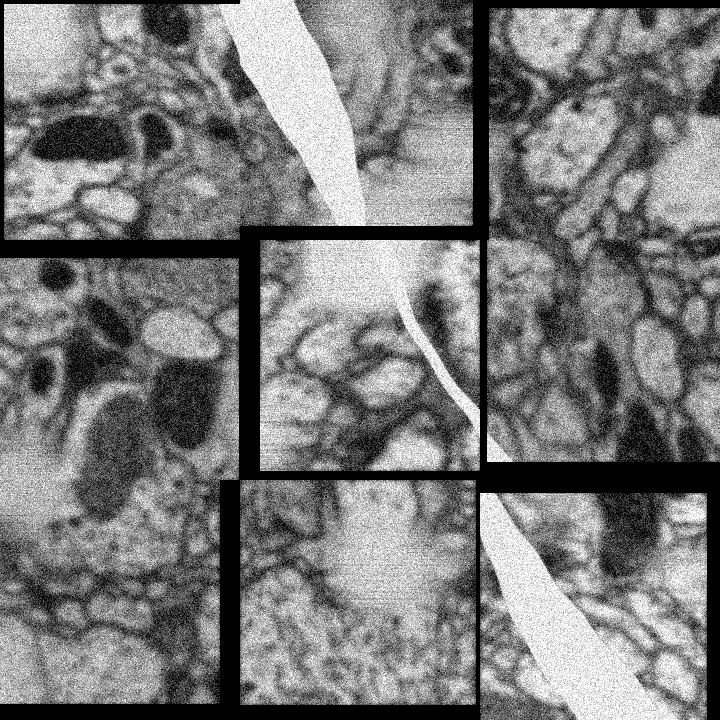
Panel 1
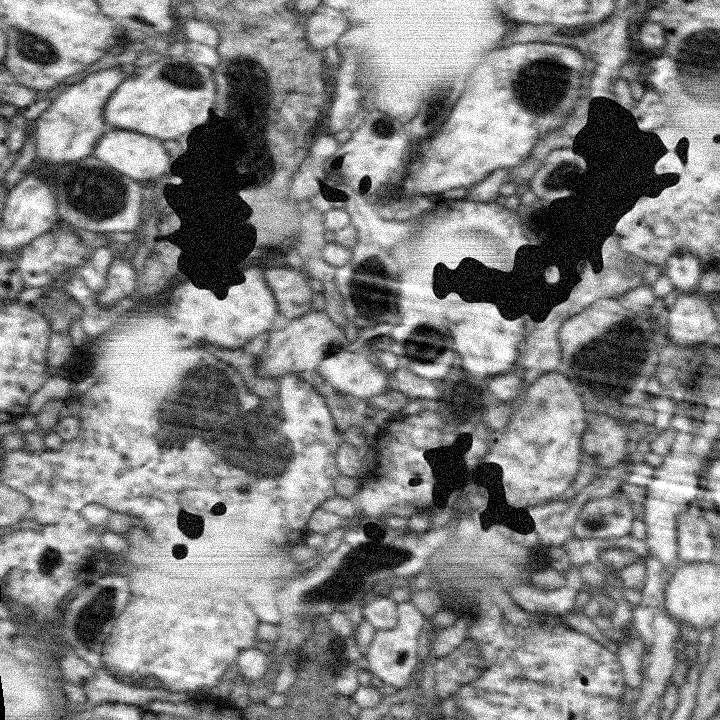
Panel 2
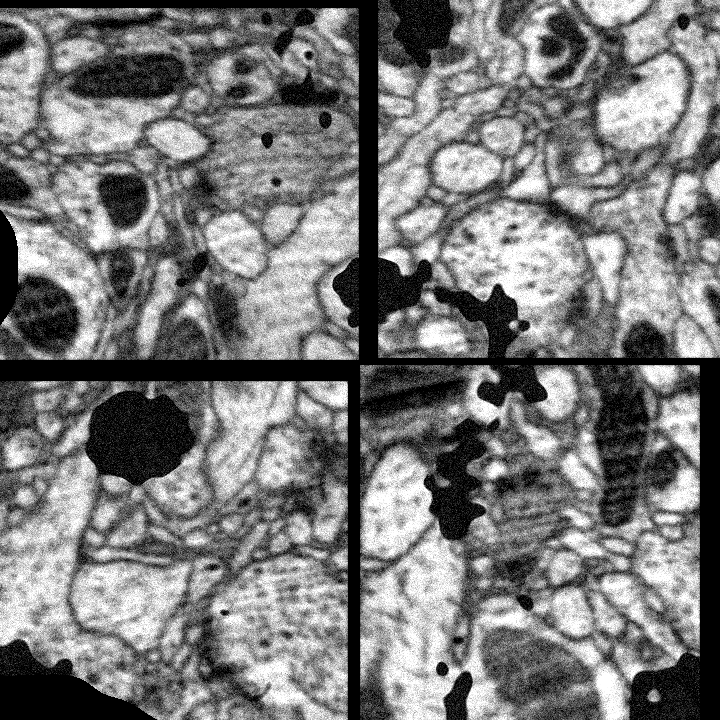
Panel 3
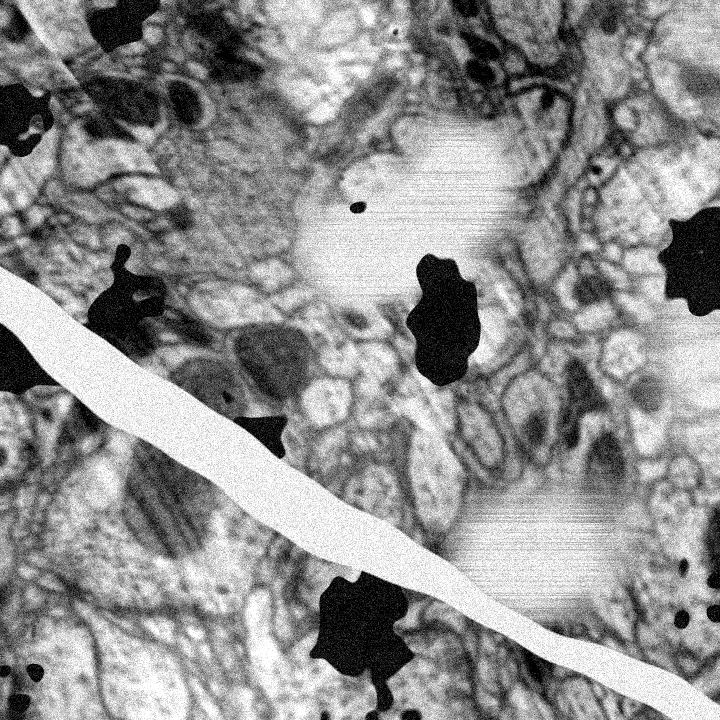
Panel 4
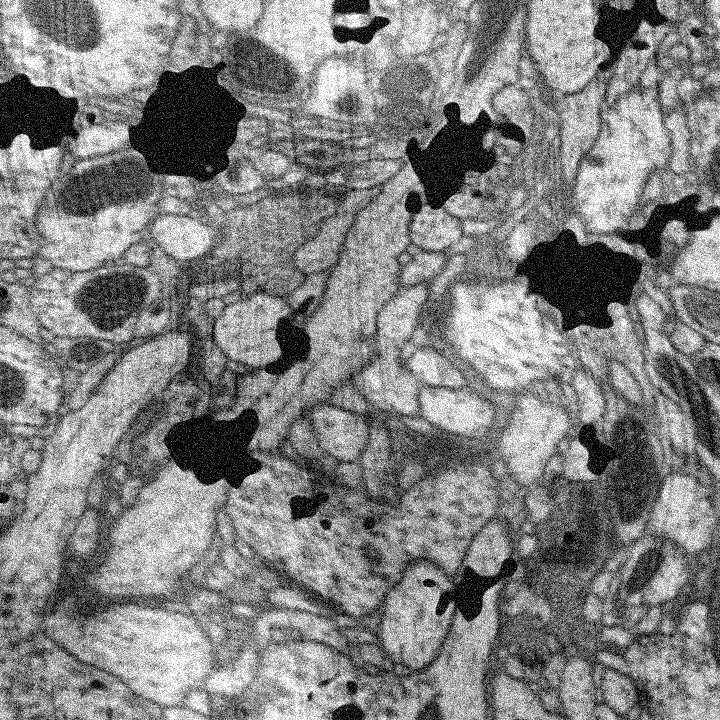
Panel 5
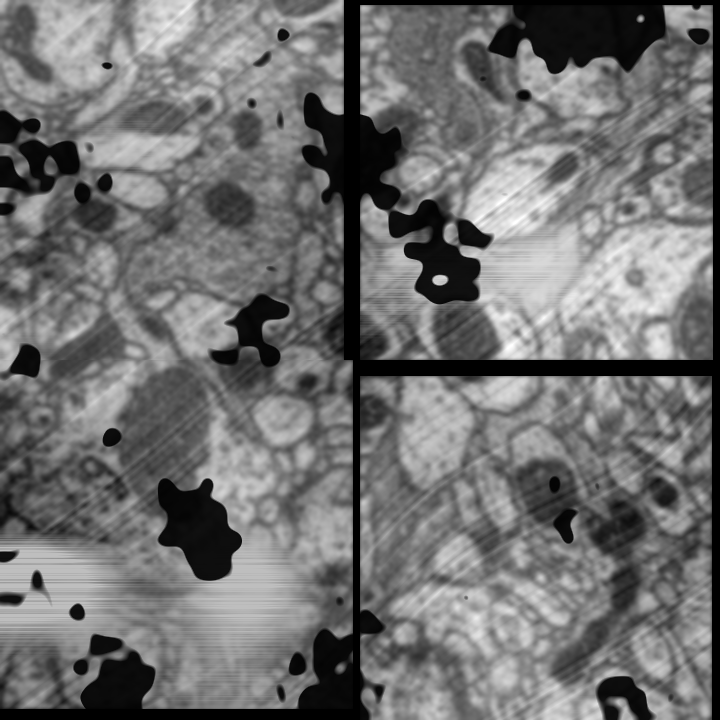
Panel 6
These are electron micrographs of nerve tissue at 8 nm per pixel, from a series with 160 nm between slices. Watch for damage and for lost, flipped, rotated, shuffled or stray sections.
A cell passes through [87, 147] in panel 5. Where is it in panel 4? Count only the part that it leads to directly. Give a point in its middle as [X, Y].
[18, 186]

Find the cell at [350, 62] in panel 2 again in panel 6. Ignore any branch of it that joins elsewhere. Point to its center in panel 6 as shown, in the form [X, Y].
[366, 253]

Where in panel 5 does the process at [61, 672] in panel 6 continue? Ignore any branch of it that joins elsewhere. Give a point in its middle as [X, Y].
[155, 649]

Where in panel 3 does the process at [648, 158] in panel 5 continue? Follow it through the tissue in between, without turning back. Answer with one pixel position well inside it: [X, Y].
[640, 111]

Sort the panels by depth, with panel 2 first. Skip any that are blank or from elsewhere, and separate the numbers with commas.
2, 6, 4, 1, 3, 5

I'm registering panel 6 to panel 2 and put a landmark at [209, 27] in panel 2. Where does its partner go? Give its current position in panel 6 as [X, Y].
[211, 65]

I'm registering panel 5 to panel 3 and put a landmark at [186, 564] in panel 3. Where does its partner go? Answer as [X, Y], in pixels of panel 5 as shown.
[185, 617]

